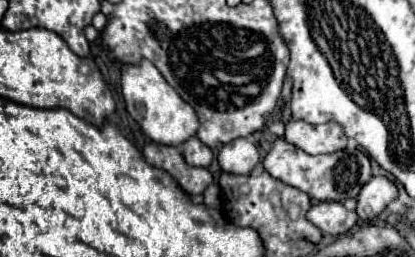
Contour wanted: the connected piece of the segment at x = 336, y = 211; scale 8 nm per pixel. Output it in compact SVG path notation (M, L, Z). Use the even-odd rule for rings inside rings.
M316 202L306 212L306 218L324 234L332 236L346 234L358 222L356 212L346 210L340 202Z

